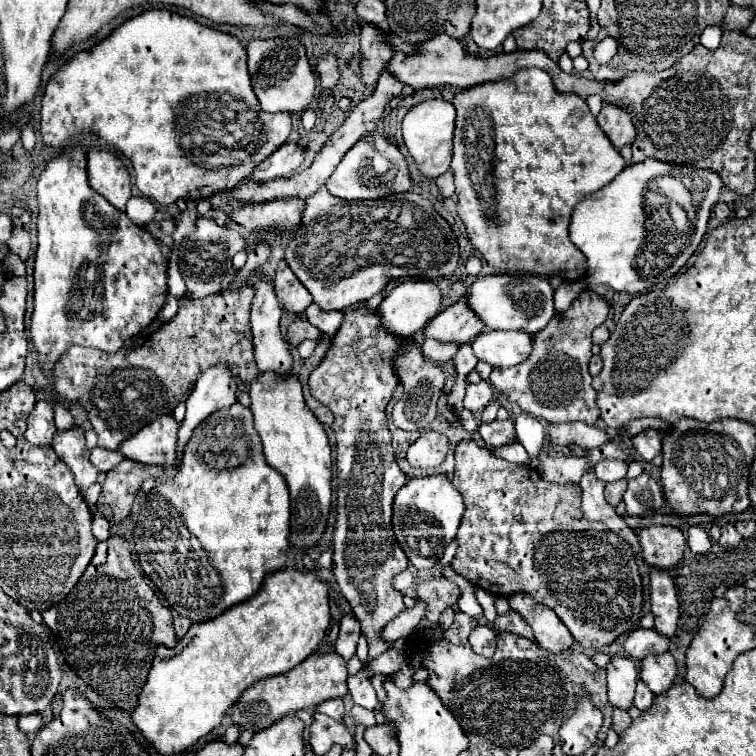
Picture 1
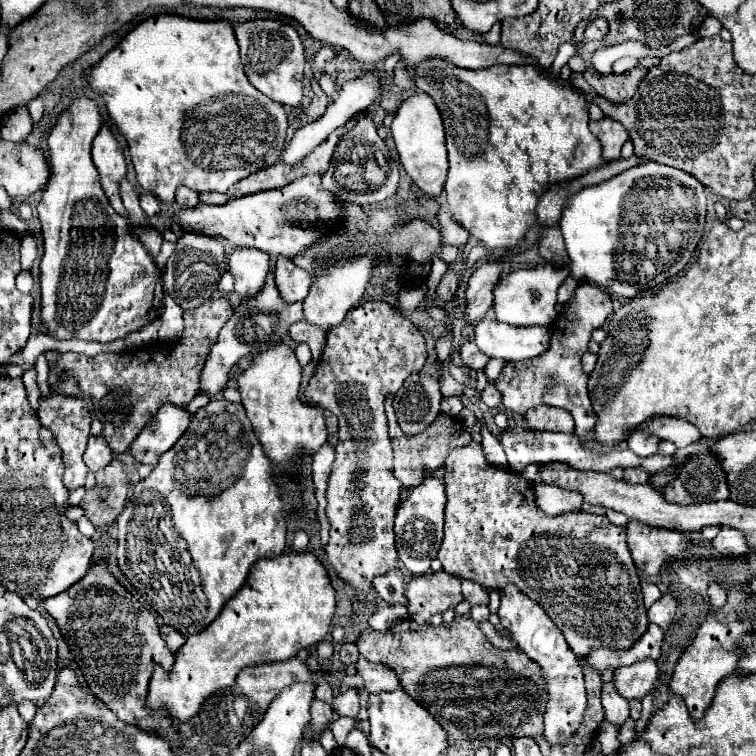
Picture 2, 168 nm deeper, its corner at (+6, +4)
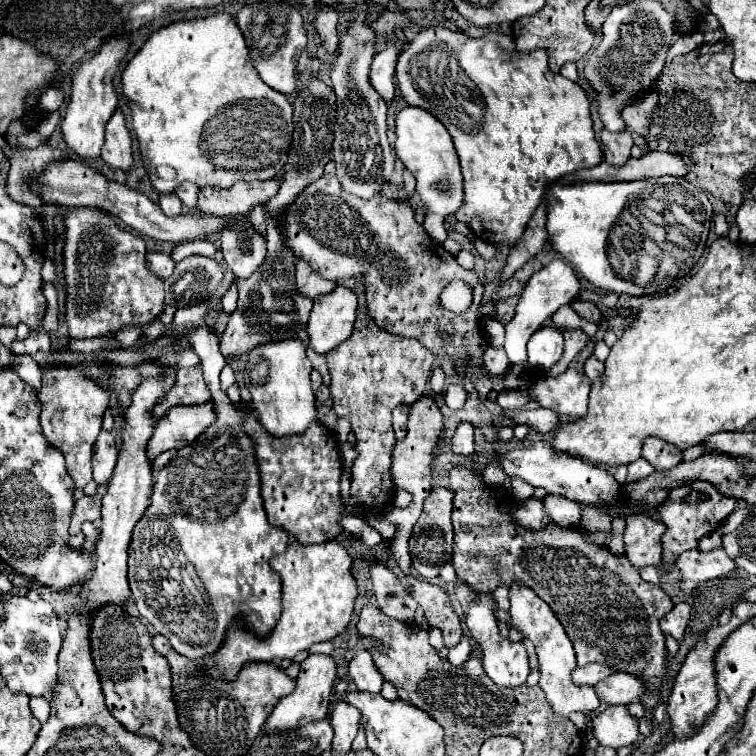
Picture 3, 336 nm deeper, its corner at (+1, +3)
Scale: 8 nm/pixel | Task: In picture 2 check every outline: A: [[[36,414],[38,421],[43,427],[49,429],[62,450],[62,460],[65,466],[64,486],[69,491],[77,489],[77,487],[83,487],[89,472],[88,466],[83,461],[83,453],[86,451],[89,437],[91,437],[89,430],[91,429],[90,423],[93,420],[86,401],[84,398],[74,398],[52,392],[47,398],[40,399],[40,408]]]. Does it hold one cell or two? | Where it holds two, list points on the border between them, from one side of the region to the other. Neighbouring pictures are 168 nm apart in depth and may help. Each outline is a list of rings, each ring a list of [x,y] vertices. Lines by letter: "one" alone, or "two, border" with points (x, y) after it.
A: one

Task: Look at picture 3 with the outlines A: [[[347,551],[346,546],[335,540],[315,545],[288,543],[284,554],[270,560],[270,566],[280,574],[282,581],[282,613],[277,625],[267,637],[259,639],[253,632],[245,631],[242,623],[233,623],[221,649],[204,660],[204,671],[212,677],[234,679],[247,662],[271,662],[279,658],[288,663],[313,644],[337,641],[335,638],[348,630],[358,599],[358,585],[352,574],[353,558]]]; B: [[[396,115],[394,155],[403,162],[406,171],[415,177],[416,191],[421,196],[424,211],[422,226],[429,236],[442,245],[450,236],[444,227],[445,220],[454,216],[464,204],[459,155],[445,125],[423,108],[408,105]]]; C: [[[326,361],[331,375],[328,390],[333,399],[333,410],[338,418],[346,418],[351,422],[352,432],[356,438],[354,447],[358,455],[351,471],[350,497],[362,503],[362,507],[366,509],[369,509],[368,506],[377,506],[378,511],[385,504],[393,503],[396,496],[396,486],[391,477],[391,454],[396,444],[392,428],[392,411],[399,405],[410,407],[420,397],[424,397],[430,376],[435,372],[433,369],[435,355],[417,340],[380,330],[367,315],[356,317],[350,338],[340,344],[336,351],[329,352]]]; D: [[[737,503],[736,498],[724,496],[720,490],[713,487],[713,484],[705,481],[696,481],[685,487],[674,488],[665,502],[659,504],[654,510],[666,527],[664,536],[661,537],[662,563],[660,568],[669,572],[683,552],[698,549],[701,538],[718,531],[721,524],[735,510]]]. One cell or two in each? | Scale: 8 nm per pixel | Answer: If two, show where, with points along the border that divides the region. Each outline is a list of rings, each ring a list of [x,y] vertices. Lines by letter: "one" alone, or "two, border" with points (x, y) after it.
A: one
B: one
C: one
D: one

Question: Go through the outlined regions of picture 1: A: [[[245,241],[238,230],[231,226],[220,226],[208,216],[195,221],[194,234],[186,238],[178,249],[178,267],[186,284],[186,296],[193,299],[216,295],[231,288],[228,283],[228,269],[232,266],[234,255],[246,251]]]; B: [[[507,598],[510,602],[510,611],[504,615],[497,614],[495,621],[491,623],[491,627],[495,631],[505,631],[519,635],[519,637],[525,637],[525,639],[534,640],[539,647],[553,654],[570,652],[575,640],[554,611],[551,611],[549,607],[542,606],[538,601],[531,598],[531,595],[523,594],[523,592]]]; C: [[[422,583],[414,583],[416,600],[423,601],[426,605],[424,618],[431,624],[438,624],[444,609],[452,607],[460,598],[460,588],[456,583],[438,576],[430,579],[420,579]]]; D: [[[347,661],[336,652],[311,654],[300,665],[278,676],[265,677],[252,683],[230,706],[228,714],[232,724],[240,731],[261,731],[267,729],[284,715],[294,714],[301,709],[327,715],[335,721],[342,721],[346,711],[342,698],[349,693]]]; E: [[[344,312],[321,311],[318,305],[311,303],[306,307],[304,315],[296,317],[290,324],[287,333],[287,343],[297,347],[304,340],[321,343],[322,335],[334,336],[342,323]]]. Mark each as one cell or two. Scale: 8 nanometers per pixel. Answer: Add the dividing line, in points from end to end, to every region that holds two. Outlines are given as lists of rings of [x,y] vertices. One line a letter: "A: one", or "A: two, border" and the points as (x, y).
A: one
B: two, border (510, 610), (514, 610), (526, 621), (531, 629), (533, 639)
C: one
D: two, border (341, 698), (329, 698), (320, 702), (313, 710)
E: two, border (303, 315), (313, 325), (323, 333)

